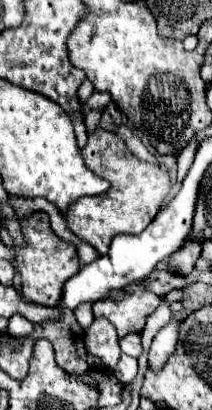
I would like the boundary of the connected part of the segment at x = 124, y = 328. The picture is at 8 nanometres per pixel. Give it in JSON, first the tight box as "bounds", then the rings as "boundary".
{"bounds":[93,282,165,338],"boundary":[[[145,282],[129,284],[121,292],[117,300],[103,300],[93,306],[95,318],[107,318],[115,328],[119,338],[127,334],[141,332],[145,328],[145,320],[149,314],[157,310],[165,302],[165,296],[151,292]]]}

